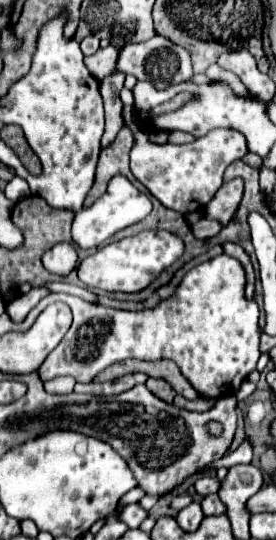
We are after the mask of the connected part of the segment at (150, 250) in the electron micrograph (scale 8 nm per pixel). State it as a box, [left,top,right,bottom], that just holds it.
[78,230,185,293]

